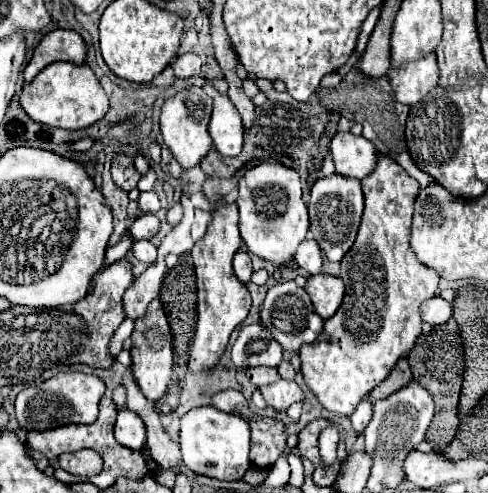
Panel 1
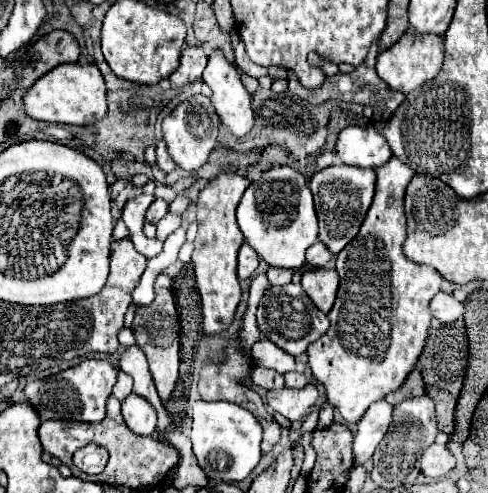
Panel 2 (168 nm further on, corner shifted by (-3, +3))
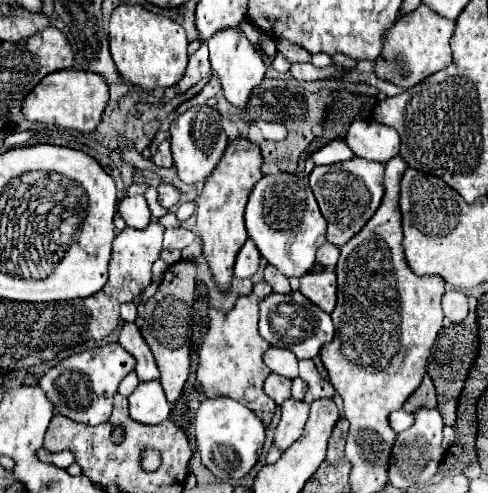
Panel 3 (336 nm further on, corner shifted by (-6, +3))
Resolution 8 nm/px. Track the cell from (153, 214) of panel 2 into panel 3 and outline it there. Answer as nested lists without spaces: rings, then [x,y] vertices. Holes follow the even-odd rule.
[[[170,184],[158,186],[158,204],[162,208],[172,208],[178,202],[178,198],[180,198],[180,192],[174,186],[170,186]]]

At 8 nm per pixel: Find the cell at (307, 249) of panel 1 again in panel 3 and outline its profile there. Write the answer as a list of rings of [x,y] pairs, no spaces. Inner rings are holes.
[[[324,242],[324,244],[320,246],[320,250],[316,252],[316,262],[322,264],[324,268],[334,268],[336,262],[338,262],[338,254],[340,254],[340,252],[338,252],[336,246]]]

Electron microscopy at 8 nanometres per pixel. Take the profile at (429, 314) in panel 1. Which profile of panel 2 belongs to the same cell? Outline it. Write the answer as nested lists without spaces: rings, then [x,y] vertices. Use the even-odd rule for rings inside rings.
[[[439,292],[439,294],[431,300],[431,312],[433,312],[433,316],[439,318],[441,322],[453,324],[457,318],[463,316],[465,308],[463,308],[463,302],[455,300],[451,294]]]

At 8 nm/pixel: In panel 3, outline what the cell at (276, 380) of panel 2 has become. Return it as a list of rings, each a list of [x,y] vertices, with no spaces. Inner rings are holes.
[[[270,374],[264,382],[264,390],[276,404],[282,404],[290,398],[290,380],[278,374]]]

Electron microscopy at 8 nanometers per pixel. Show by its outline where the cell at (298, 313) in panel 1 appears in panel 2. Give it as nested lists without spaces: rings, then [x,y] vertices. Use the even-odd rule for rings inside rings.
[[[287,284],[287,286],[273,286],[269,288],[269,292],[265,292],[257,308],[257,326],[261,334],[269,338],[273,344],[283,348],[291,356],[301,356],[303,352],[307,352],[307,346],[311,342],[319,340],[327,332],[329,318],[323,312],[319,312],[319,308],[303,292],[301,284]]]

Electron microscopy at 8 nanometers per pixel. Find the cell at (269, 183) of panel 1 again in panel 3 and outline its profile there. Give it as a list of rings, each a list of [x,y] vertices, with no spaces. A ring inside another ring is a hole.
[[[290,172],[262,176],[256,182],[246,204],[244,220],[248,236],[260,254],[288,278],[304,276],[314,266],[314,254],[326,240],[326,220],[318,210],[308,182]]]

